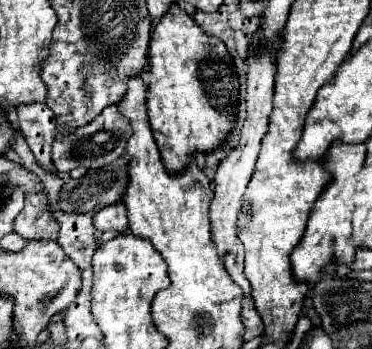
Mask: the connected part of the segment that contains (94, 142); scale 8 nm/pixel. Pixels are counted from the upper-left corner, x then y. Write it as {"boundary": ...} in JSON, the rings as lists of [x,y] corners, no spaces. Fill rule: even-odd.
{"boundary":[[[108,106],[90,124],[76,130],[68,130],[68,136],[56,138],[52,146],[52,162],[58,168],[58,172],[70,172],[80,166],[102,168],[124,154],[128,138],[130,138],[130,132],[126,132],[126,120],[118,116],[118,110],[114,106]]]}

